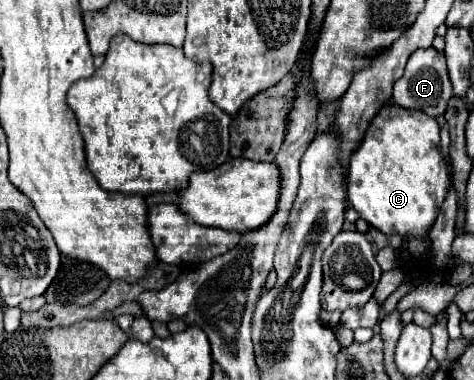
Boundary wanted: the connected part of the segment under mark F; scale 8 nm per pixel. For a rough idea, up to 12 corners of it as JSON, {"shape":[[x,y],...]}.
{"shape":[[417,49],[393,103],[429,117],[453,97],[445,55]]}

